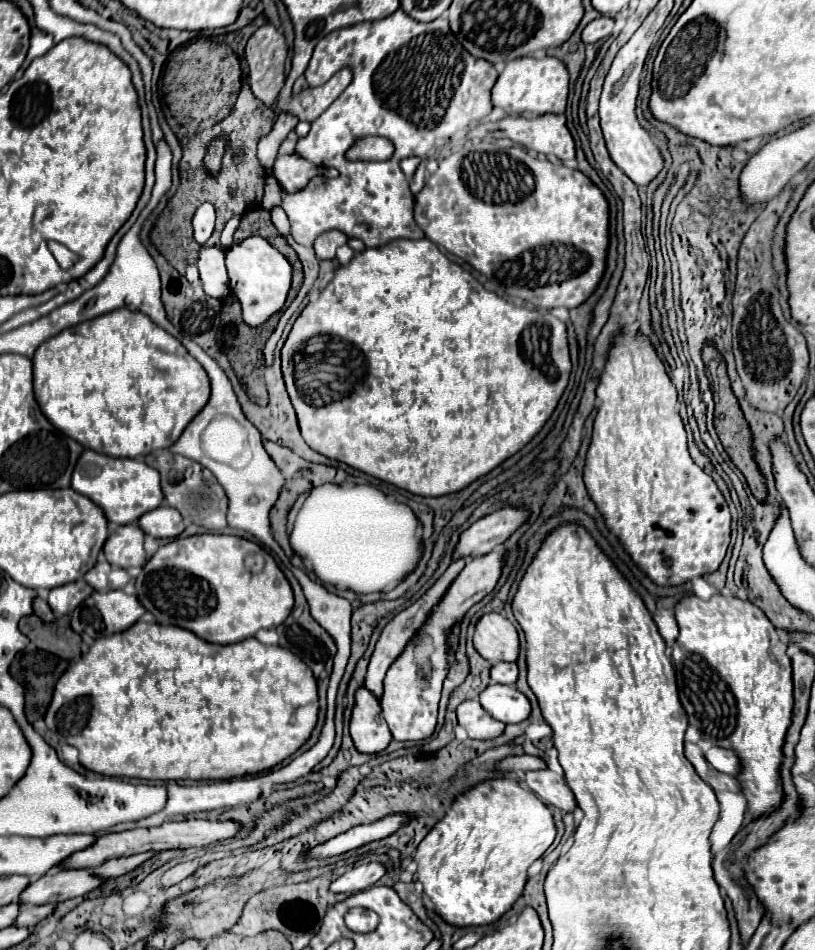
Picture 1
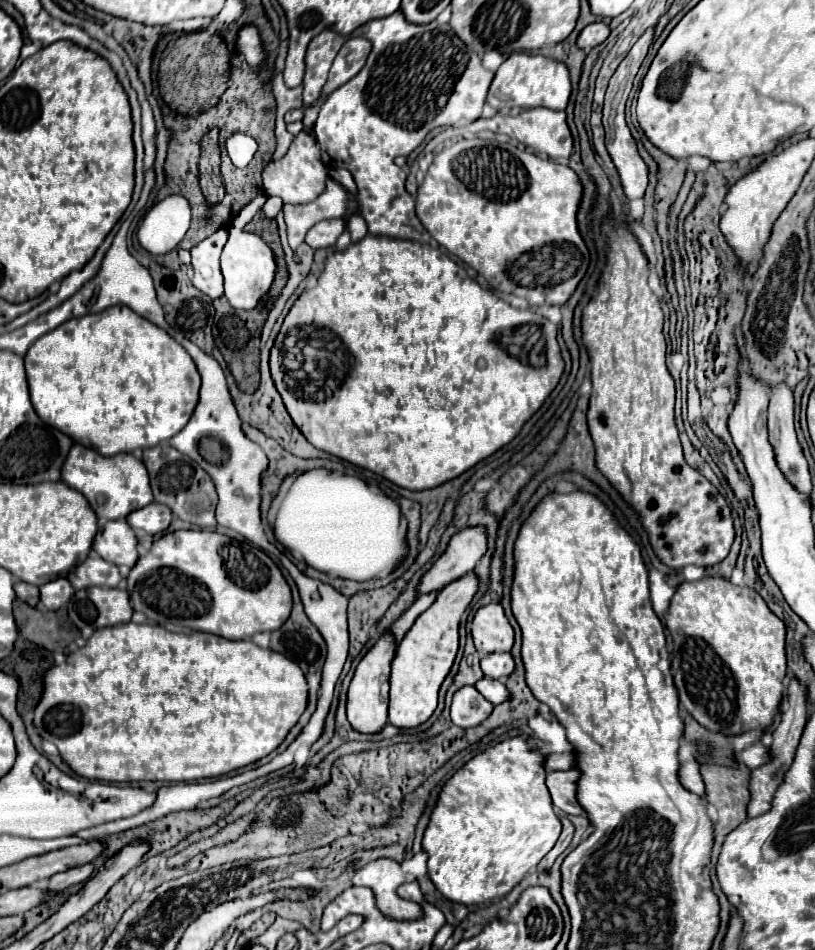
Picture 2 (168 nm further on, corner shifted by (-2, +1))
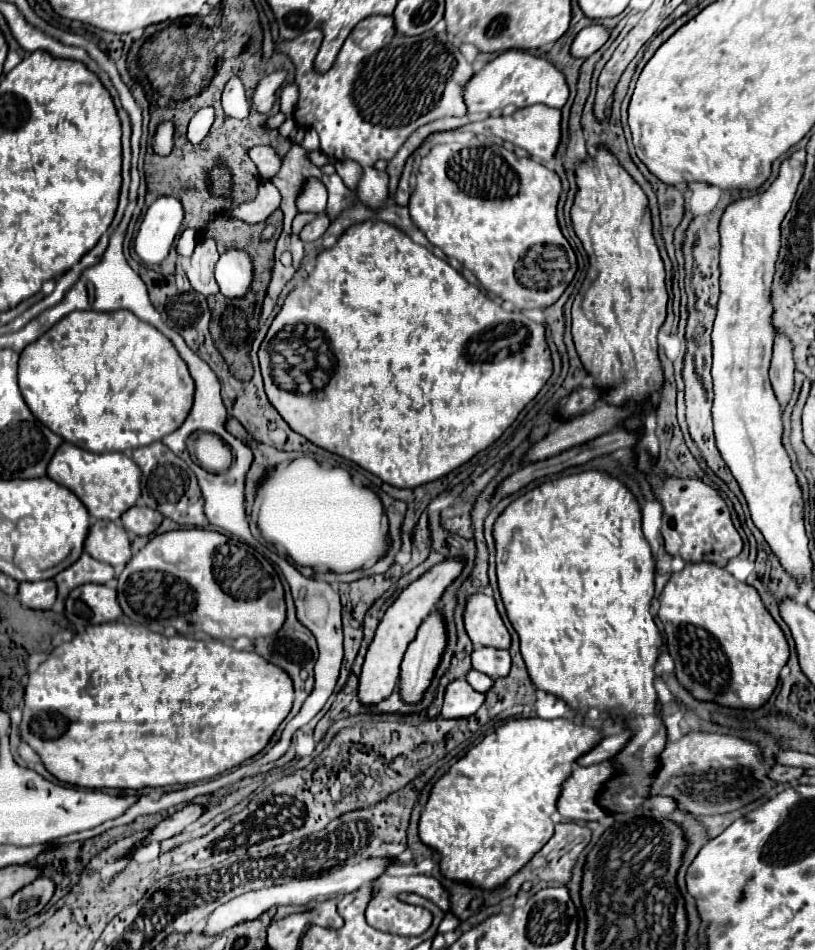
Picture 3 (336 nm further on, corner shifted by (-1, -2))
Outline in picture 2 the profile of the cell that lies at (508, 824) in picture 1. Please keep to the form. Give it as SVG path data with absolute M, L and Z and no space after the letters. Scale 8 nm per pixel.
M518 735L518 737L512 737L512 739L506 739L486 751L480 751L476 757L472 757L468 763L464 763L462 769L458 769L442 787L440 795L438 795L438 801L436 801L436 807L432 809L430 813L430 821L428 821L428 827L424 831L424 839L422 839L422 849L428 853L428 875L432 879L432 883L436 885L436 889L450 901L454 903L462 903L462 905L482 905L494 897L504 897L512 891L512 887L516 883L522 881L522 877L528 873L530 867L536 867L540 863L540 859L554 847L558 835L560 835L560 819L558 815L554 813L554 807L552 807L552 801L550 801L550 793L548 793L548 787L546 787L546 769L544 769L544 759L546 755L542 755L536 747L528 745L528 739Z

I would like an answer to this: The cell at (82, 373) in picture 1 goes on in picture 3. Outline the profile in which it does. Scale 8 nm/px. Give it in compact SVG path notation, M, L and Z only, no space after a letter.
M83 310L83 312L67 314L61 322L57 322L57 326L47 330L37 342L31 342L29 346L25 346L25 350L21 352L21 358L19 358L19 388L21 388L21 394L23 394L29 410L33 412L33 416L37 420L41 420L51 432L59 434L67 442L81 446L83 450L103 454L103 452L127 452L127 450L135 450L135 448L141 448L141 446L149 446L149 444L161 440L163 436L171 434L173 430L177 430L181 426L181 422L185 422L185 418L189 416L189 410L193 406L195 382L193 382L185 362L181 362L181 356L175 350L175 346L171 344L171 340L165 338L151 324L145 324L143 320L139 320L129 310L115 310L115 312Z

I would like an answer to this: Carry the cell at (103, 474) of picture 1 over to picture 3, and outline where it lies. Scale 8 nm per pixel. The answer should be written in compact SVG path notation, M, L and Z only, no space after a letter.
M63 442L49 462L47 476L69 488L97 520L119 520L121 514L141 498L141 470L137 470L133 458L123 452L91 454L75 444Z

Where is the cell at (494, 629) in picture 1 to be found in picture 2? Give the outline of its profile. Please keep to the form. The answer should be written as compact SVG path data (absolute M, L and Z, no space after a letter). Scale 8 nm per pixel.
M490 603L490 605L484 605L476 611L474 619L472 619L472 637L474 637L474 645L478 649L480 655L488 655L488 653L496 653L498 649L502 653L510 651L512 645L514 645L514 629L512 625L508 623L506 615L504 615L504 609L500 603Z

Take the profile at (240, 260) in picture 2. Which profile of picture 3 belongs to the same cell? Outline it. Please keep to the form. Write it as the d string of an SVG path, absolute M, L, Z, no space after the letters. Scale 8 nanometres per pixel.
M229 248L215 266L219 292L227 298L243 298L253 286L253 256L239 248Z

